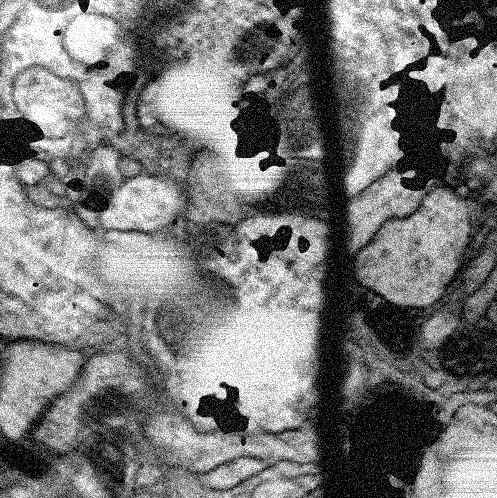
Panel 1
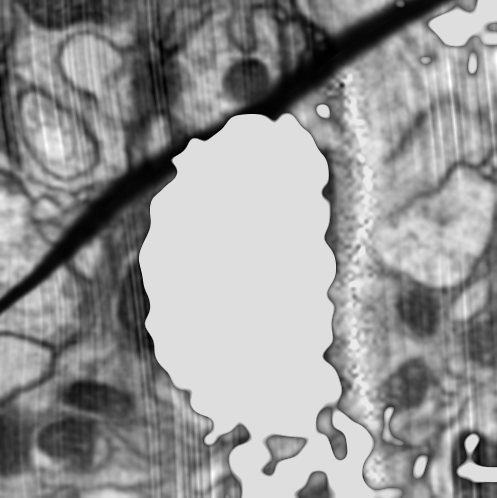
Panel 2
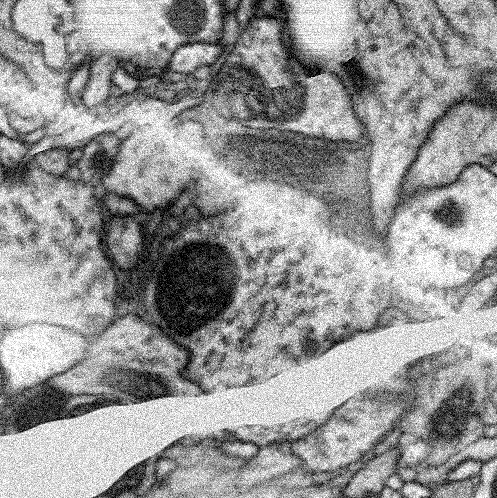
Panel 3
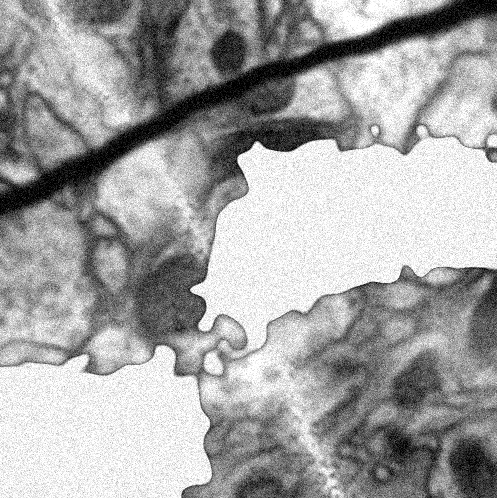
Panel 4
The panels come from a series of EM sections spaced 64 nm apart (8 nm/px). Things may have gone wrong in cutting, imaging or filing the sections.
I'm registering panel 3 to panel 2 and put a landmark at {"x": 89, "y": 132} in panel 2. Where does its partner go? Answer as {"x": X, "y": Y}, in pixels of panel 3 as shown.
{"x": 30, "y": 75}

